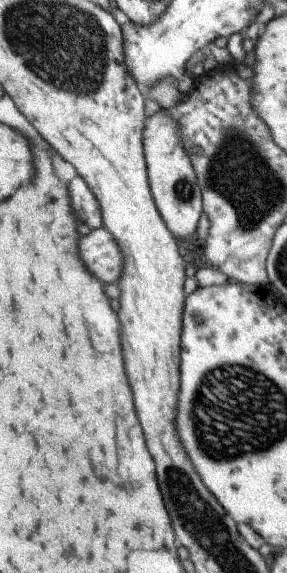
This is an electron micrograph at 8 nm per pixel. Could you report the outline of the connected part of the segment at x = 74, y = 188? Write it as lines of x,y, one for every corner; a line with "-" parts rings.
73,177
67,185
69,189
69,199
71,199
71,207
77,215
77,219
81,223
85,223
89,229
95,229
102,227
102,219
100,214
100,207
95,199
95,196
91,193
90,187
83,179
79,177

